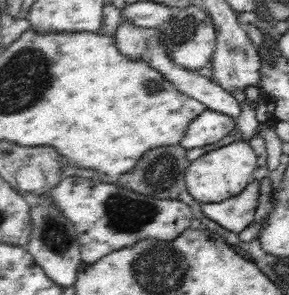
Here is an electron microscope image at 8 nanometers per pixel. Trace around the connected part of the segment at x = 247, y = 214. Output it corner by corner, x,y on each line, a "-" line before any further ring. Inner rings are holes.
251,181
241,193
217,203
203,203
203,215
222,227
241,233
255,221
257,207
261,205
261,181

